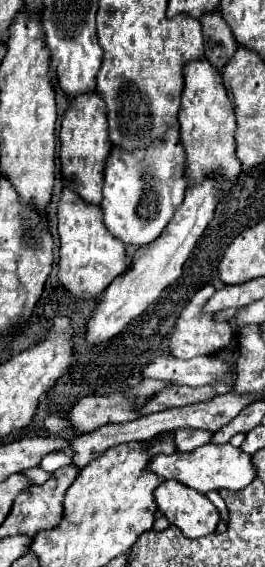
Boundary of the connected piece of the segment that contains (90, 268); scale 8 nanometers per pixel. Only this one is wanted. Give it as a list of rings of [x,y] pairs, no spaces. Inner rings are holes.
[[[64,185],[58,201],[58,235],[60,235],[60,263],[58,279],[66,291],[80,299],[98,297],[118,275],[128,269],[124,243],[118,241],[104,227],[98,205],[88,205],[70,185]]]

